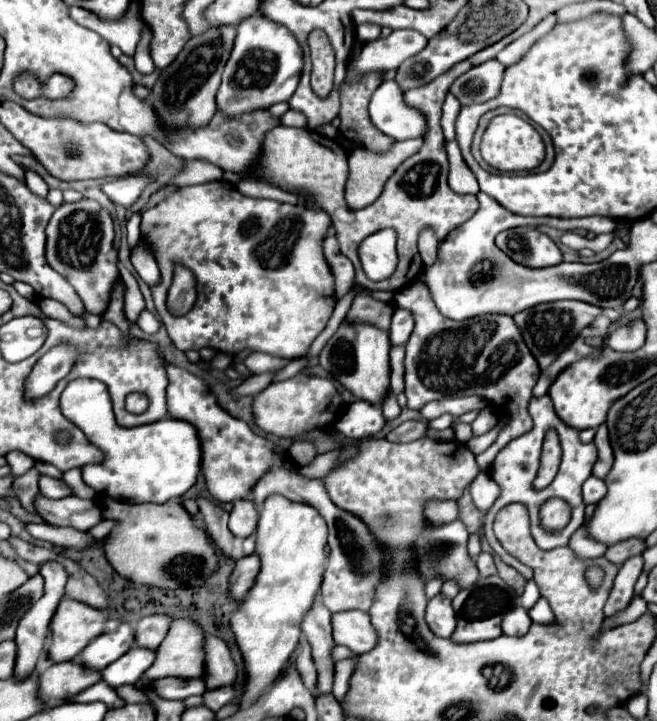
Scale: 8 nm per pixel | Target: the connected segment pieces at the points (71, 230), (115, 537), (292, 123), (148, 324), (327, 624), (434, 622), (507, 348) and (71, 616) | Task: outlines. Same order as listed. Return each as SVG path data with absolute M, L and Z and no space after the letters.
M93 199L77 203L63 203L55 209L47 225L47 263L57 269L77 291L89 313L103 315L109 303L109 291L119 277L117 251L113 249L113 221L111 215Z
M97 495L97 503L101 507L103 519L113 519L117 523L115 529L103 539L105 557L111 563L111 567L127 581L139 583L139 585L151 585L159 589L179 589L183 585L203 587L207 579L219 569L219 555L215 545L211 543L205 531L195 527L191 513L179 501L171 499L163 505L155 505L155 503L133 505L119 499L109 499L107 495Z
M289 109L289 111L281 117L281 121L283 121L283 125L289 125L289 127L307 127L305 115L301 115L301 113L293 111L293 109Z
M143 311L141 317L139 317L139 321L137 321L137 325L139 325L147 335L157 333L159 327L161 327L161 323L157 321L157 317L155 317L151 311Z
M321 597L313 603L309 613L305 615L301 623L301 631L311 645L311 655L319 673L319 693L331 693L333 689L333 671L335 661L331 657L331 651L335 647L335 641L331 637L331 613L321 603Z
M435 595L427 605L427 623L431 631L439 637L451 637L457 627L457 615L453 611L451 599L445 595Z
M413 281L405 285L401 291L395 293L395 303L399 309L407 309L413 315L415 329L405 345L405 395L407 395L407 407L419 411L425 403L437 401L441 397L457 397L457 395L479 395L485 401L493 401L493 405L503 407L507 413L511 413L513 421L509 421L500 431L494 443L483 453L477 455L479 467L485 471L493 463L495 455L515 437L521 437L523 433L531 431L532 418L527 411L527 405L531 401L531 391L539 379L539 365L533 359L531 351L523 343L521 331L511 319L511 315L481 315L465 321L453 321L445 319L437 307L431 301L431 295L427 287L419 281Z
M63 599L49 625L51 647L47 657L55 663L75 659L95 637L103 633L105 613L75 599Z

